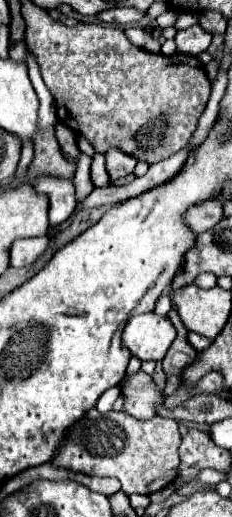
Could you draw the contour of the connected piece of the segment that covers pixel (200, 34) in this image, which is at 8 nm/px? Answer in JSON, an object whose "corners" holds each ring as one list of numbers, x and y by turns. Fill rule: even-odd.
{"corners":[[193,25,189,29,177,31,175,43,177,43,179,53,199,55,199,53,207,51,207,47,211,45,211,35,201,25]]}

